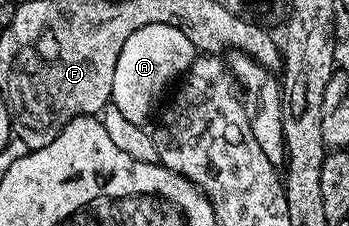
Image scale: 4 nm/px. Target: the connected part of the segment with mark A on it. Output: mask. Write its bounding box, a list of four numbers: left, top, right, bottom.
[110,24,196,125]

